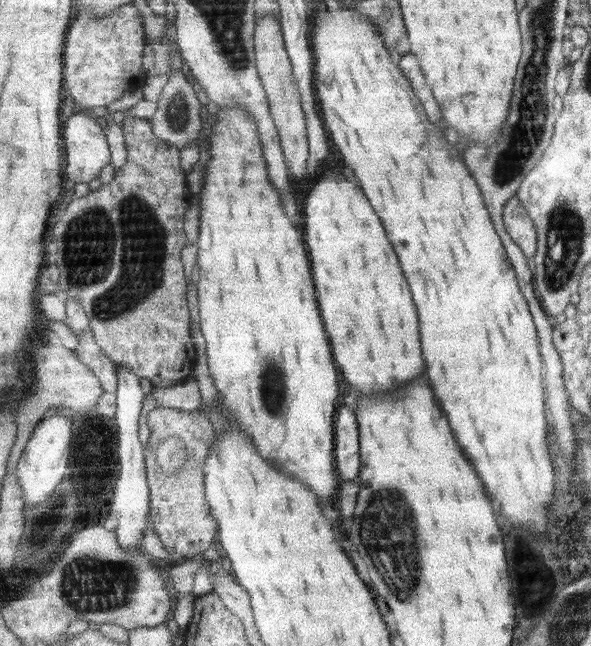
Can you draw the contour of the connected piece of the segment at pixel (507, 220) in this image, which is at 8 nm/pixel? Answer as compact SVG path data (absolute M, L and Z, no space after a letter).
M515 196L509 200L504 211L504 223L507 233L515 244L523 249L527 258L534 258L538 249L537 231L533 220L529 218L521 200Z

